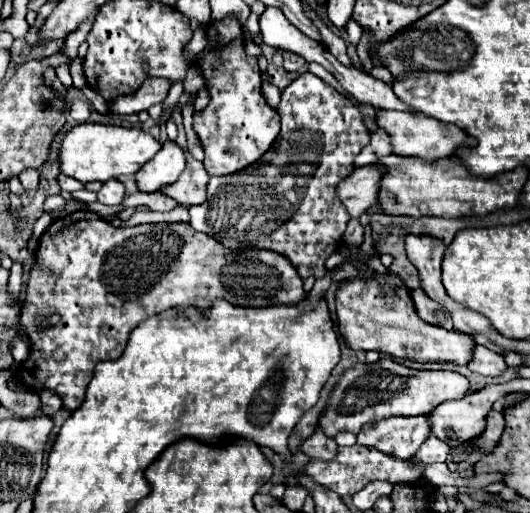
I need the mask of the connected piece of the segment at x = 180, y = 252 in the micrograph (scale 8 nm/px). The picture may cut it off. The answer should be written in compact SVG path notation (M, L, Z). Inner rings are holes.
M100 217L80 221L56 219L40 237L36 259L36 267L32 269L26 287L26 299L22 303L22 325L30 331L32 349L18 377L26 387L32 387L32 391L40 391L44 387L56 391L68 411L82 405L96 363L118 359L126 349L132 329L152 315L184 305L208 309L214 299L226 299L244 307L298 303L304 299L302 279L296 273L296 267L286 257L280 257L280 253L266 249L230 251L214 237L198 233L188 223L156 223L120 229ZM50 269L58 273L56 281L52 281L54 273ZM54 313L60 313L62 317L58 325L38 327Z

